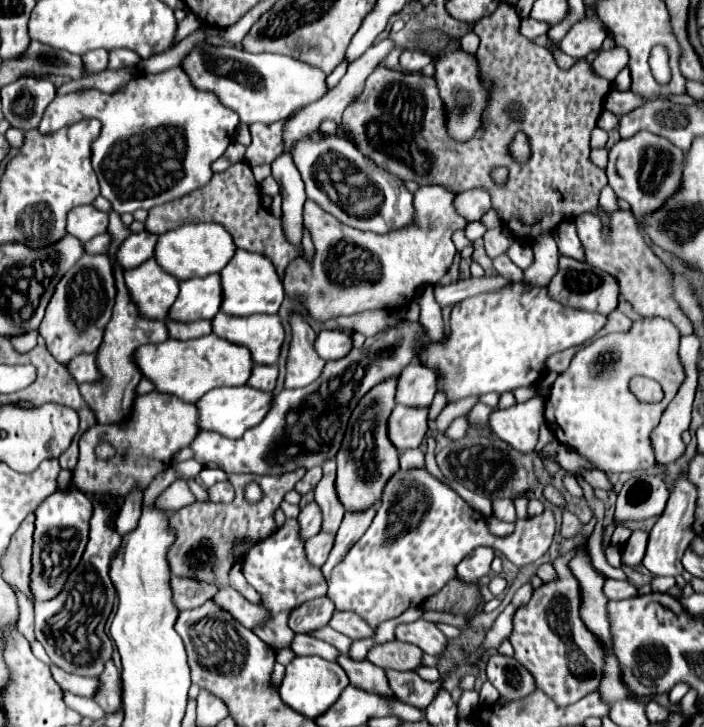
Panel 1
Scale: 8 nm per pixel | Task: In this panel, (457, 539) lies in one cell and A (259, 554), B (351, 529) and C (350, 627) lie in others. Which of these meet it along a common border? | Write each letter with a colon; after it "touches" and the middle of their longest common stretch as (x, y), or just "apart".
A: touches (327, 587)
B: touches (355, 543)
C: touches (359, 616)

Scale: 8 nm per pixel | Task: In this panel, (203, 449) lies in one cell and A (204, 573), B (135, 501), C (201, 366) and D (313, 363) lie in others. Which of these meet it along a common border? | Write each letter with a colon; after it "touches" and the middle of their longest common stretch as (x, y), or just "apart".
A: touches (293, 471)
B: apart
C: apart
D: touches (309, 383)

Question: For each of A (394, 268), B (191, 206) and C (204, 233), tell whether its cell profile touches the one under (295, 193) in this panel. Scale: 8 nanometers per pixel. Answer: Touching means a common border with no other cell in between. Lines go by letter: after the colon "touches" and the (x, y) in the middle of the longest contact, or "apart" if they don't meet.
A: touches (302, 215)
B: touches (286, 236)
C: apart

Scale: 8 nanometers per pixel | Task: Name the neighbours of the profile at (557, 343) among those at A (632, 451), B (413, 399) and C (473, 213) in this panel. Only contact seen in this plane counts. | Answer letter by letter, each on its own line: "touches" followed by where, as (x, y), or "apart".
A: touches (588, 340)
B: touches (431, 370)
C: apart

